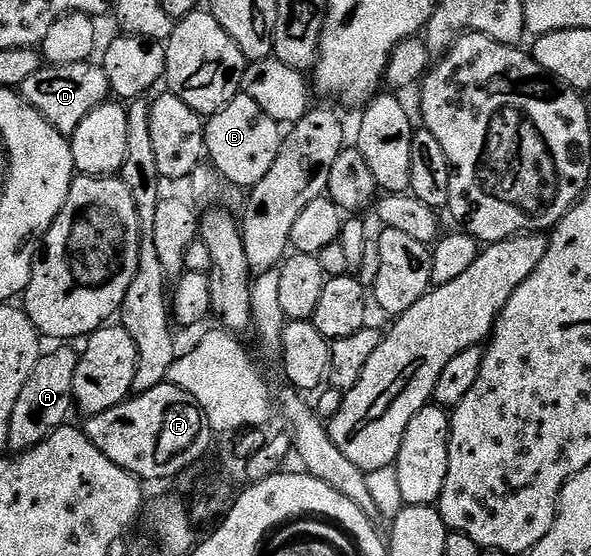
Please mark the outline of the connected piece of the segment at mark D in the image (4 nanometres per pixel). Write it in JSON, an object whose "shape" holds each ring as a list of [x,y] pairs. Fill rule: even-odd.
{"shape":[[[90,60],[79,64],[42,65],[41,70],[35,72],[35,76],[23,80],[19,93],[60,134],[72,136],[75,128],[83,124],[83,116],[87,116],[87,112],[91,112],[96,106],[103,105],[111,94],[104,65],[97,63],[96,66],[95,63],[96,61]]]}

